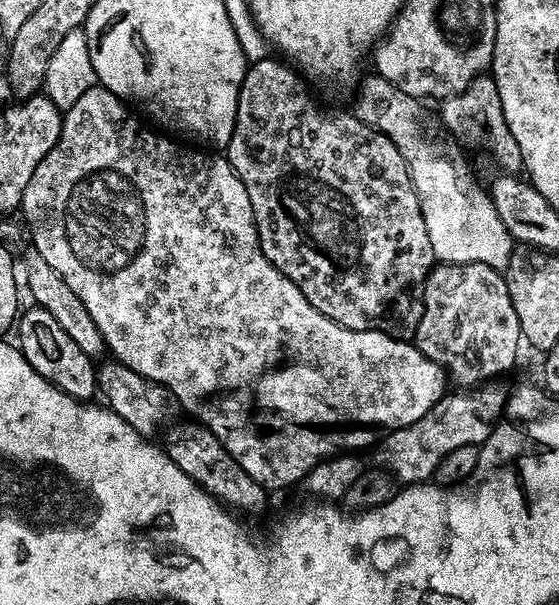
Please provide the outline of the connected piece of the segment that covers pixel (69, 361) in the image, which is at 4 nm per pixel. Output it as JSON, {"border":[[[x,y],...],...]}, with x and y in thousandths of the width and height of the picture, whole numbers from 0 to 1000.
{"border":[[[70,507],[55,509],[41,509],[29,531],[29,569],[38,577],[43,593],[50,593],[55,607],[107,646],[148,666],[159,664],[166,658],[161,655],[170,655],[175,640],[170,598],[136,574],[136,567],[122,557],[120,549],[100,534],[86,514]]]}

